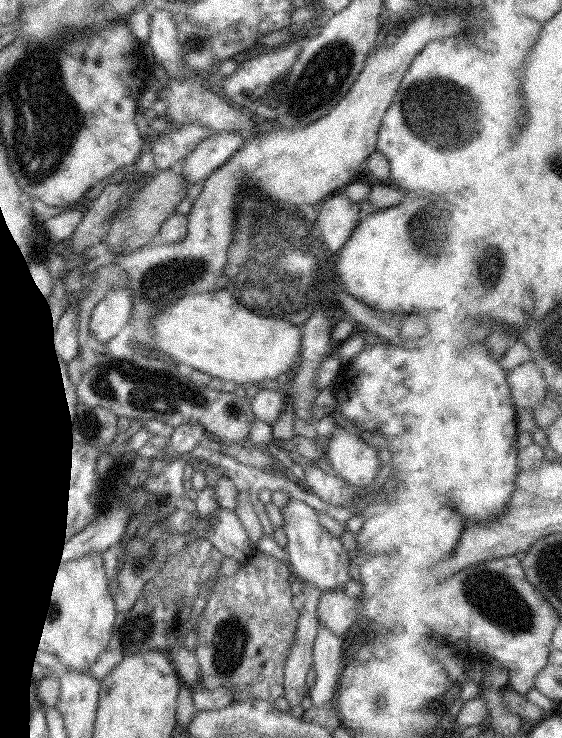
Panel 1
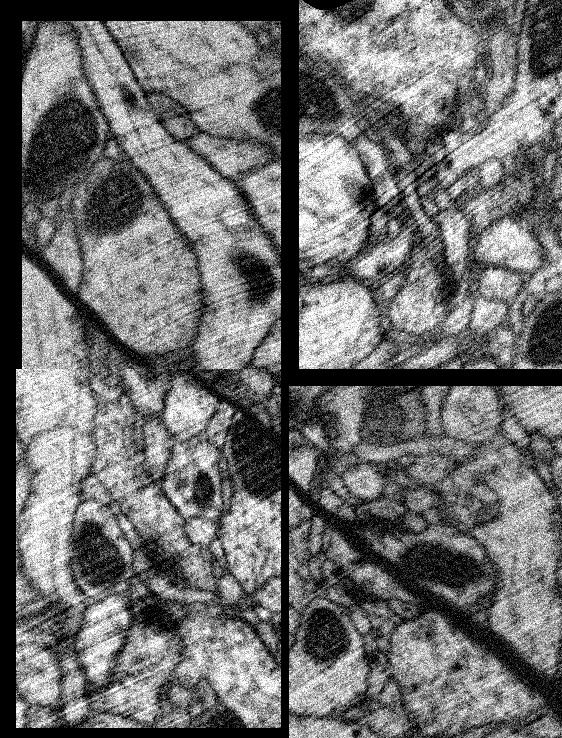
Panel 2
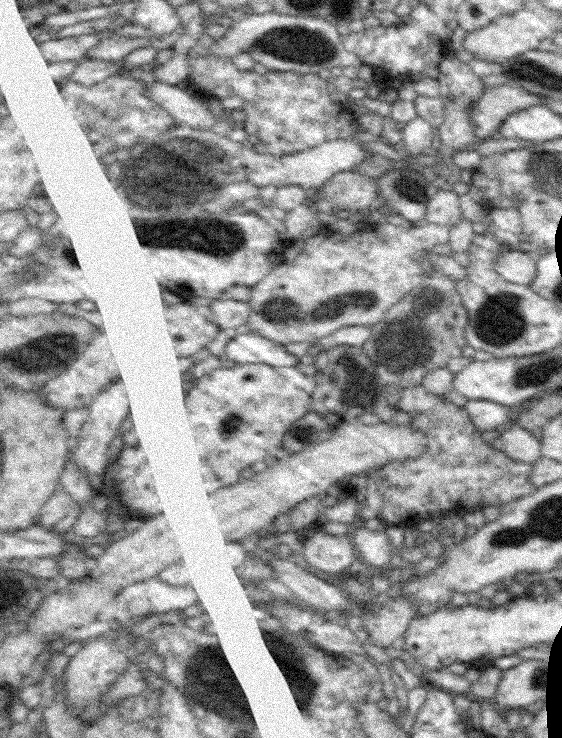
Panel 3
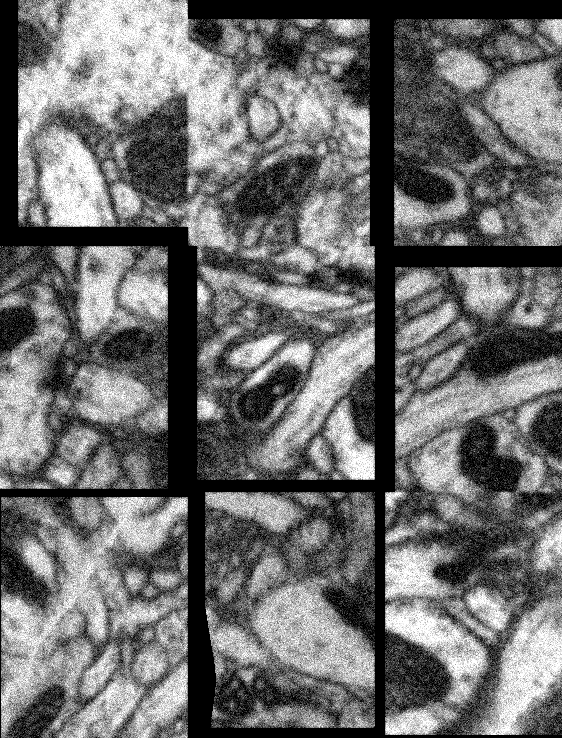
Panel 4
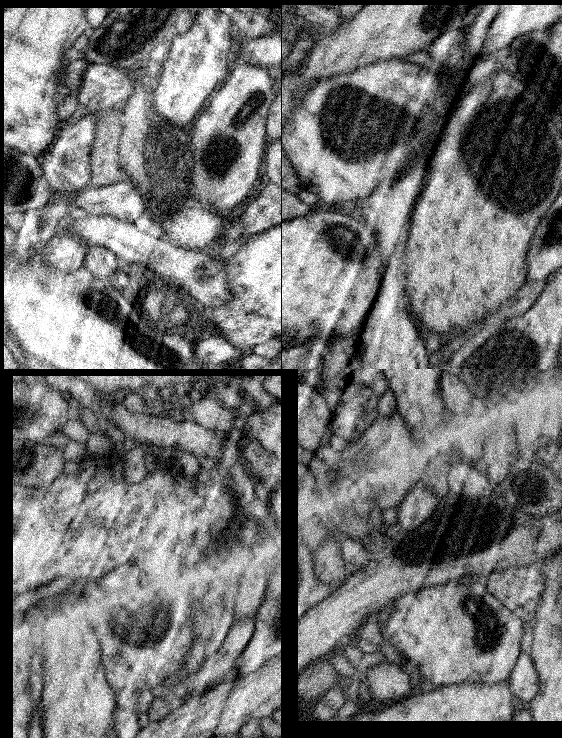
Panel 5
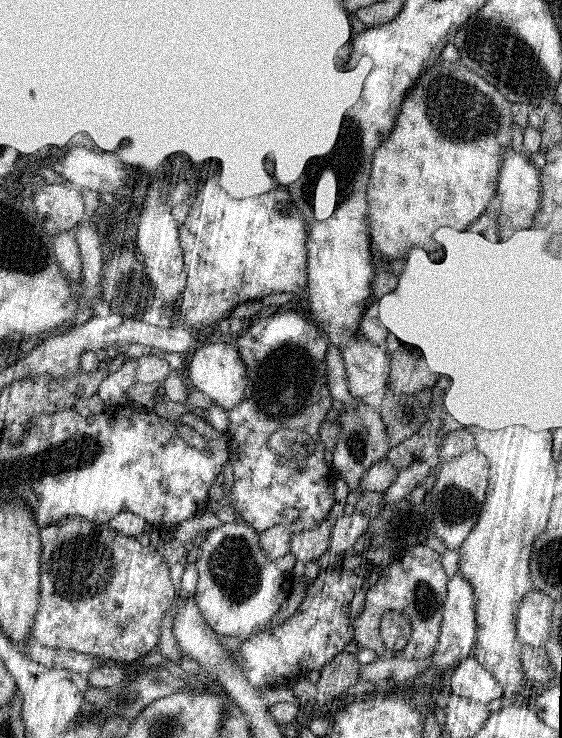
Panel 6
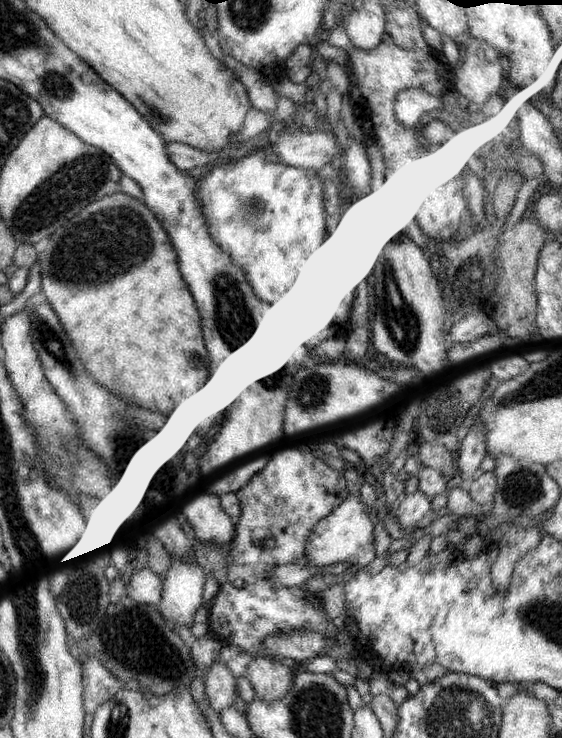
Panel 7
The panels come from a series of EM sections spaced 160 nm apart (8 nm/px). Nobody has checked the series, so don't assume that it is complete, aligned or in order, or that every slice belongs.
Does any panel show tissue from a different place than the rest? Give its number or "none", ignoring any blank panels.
3

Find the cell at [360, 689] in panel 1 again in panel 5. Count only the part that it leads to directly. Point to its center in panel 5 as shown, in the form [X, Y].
[386, 681]

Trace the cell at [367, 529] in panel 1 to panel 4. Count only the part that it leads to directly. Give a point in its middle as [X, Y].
[420, 329]

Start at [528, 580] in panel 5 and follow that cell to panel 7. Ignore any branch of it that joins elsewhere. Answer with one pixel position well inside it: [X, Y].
[98, 686]

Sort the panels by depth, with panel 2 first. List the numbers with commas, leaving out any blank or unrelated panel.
2, 6, 7, 5, 4, 1

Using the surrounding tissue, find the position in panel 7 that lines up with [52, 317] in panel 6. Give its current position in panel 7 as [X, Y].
[531, 433]

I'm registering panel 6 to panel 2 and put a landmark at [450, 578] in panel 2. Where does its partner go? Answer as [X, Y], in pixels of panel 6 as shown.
[78, 463]

